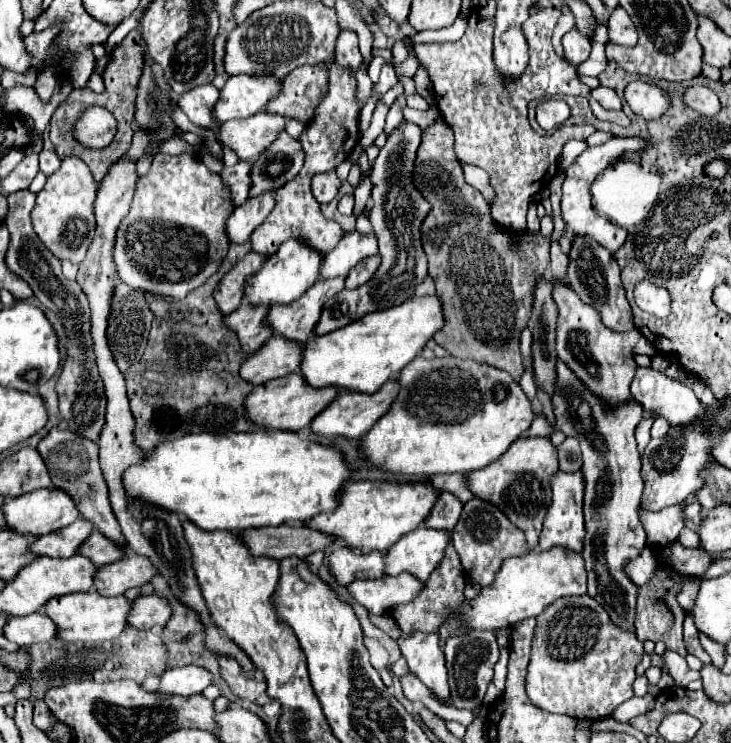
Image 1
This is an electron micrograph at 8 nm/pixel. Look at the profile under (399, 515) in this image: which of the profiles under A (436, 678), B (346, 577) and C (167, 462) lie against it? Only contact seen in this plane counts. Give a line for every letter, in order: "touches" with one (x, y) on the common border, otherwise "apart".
A: apart
B: touches (359, 551)
C: touches (327, 511)

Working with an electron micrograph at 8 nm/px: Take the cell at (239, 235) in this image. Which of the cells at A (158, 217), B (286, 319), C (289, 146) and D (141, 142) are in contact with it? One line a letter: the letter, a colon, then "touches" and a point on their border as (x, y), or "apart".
A: touches (224, 227)
B: apart
C: touches (262, 194)
D: apart

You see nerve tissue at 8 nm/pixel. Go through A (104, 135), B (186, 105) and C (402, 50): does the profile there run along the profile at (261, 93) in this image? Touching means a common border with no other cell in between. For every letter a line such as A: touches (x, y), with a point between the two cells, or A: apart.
A: apart
B: touches (213, 107)
C: apart

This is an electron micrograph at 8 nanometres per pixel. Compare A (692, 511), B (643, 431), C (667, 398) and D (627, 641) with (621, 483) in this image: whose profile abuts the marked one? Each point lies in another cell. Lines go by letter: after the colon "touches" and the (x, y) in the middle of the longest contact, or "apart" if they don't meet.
A: apart
B: touches (635, 437)
C: touches (639, 404)
D: touches (608, 614)

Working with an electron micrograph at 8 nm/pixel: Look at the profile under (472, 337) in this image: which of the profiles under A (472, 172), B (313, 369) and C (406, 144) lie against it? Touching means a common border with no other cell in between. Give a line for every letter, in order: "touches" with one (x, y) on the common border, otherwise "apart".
A: touches (473, 186)
B: touches (442, 315)
C: touches (425, 215)

